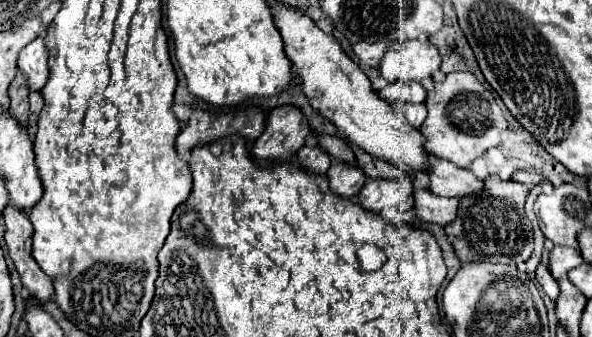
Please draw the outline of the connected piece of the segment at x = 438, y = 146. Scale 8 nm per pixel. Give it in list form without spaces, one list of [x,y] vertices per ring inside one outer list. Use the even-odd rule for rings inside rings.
[[[462,71],[448,73],[442,83],[436,83],[436,87],[428,93],[426,107],[424,103],[418,103],[418,105],[394,105],[394,109],[414,129],[420,129],[420,133],[426,137],[426,151],[458,167],[468,167],[484,151],[498,147],[502,131],[506,129],[506,119],[500,105],[496,103],[494,93],[488,91],[472,73]]]

